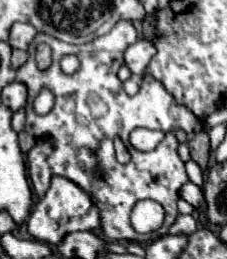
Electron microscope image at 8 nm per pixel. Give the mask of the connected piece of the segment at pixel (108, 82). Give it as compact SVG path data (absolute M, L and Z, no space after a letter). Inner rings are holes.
M118 21L114 29L110 29L110 33L96 37L86 45L66 45L56 37L38 33L28 49L28 61L16 73L16 81L28 87L28 103L24 107L26 111L24 131L38 137L36 147L28 151L28 175L36 195L42 199L42 195L46 193L46 189L42 187L48 187L54 175L72 179L100 207L102 233L108 239L148 243L166 235L170 225L176 221L178 193L180 187L188 181L184 161L178 155L180 141L176 139L170 127L188 127L188 135L192 135L198 119L194 117L194 113L190 113L190 109L178 105L174 97L164 89L164 85L150 75L144 75L144 83L134 97L130 97L122 89L122 81L118 79L118 69L124 63L126 47L136 41L138 41L138 31L130 21ZM36 43L48 43L52 47L52 65L46 71L40 71L36 67L34 61ZM68 53L80 59L80 69L74 75L64 75L60 69L60 59ZM42 87L48 87L56 97L56 107L48 115L36 115L32 109L32 101ZM136 127L164 131L162 143L150 153L136 151L128 143L128 135ZM46 133L50 133L48 141L42 139ZM114 137L120 137L122 143L126 145L130 153L130 163L122 165L116 161ZM140 199L154 199L160 205L164 205L166 211L164 225L150 235L140 235L130 225L130 211Z

